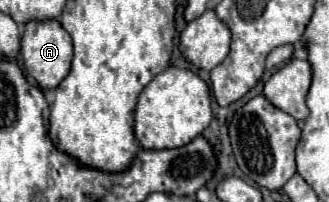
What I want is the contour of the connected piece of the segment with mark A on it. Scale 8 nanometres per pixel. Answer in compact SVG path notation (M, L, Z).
M59 20L27 22L25 24L25 34L21 38L21 56L23 56L23 62L25 62L25 68L27 68L29 76L33 76L35 82L43 90L53 90L61 84L61 80L71 70L71 60L73 60L71 36L63 30Z

